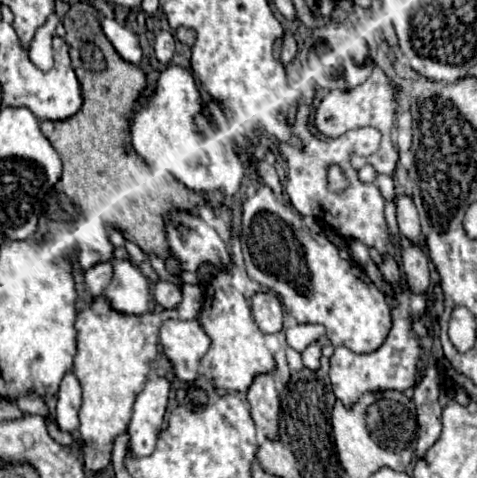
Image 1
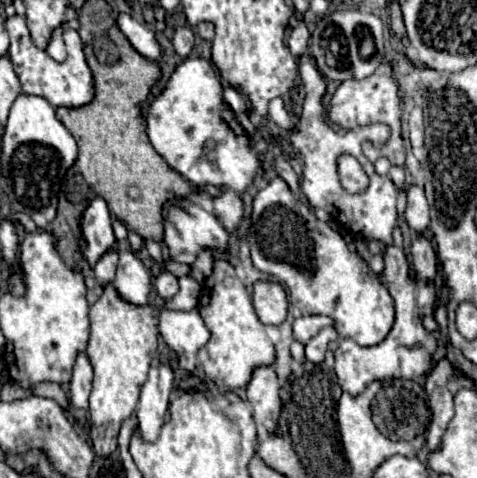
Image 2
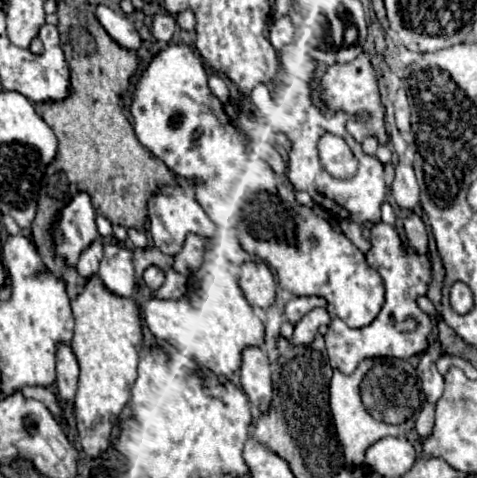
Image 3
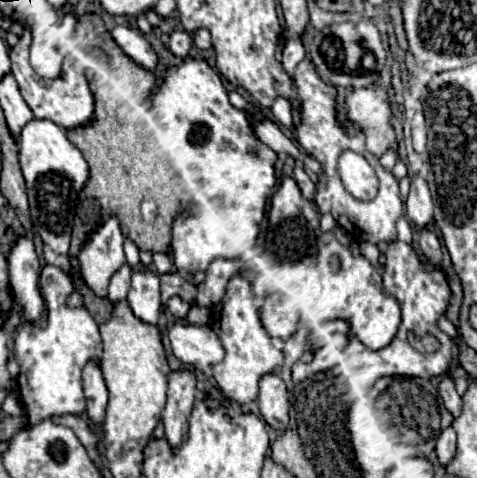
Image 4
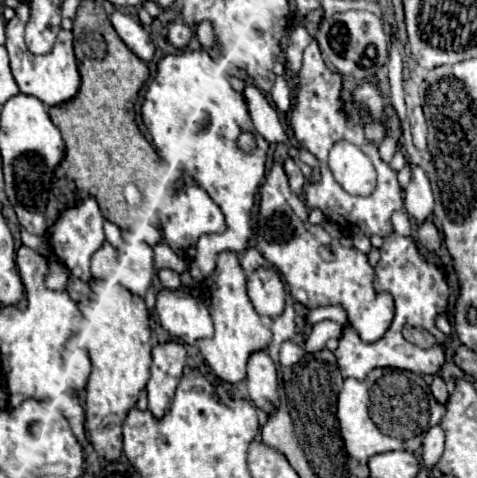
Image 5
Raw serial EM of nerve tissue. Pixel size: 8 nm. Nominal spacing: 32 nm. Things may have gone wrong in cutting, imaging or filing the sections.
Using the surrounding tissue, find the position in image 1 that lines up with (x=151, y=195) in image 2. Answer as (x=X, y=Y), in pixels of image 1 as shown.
(x=148, y=203)

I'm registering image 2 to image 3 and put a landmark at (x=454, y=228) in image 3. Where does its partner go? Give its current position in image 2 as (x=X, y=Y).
(x=462, y=249)

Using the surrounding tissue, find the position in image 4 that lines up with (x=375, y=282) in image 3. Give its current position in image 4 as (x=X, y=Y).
(x=393, y=303)

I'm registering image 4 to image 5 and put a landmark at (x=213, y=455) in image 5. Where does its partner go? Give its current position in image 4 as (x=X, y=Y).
(x=228, y=473)

